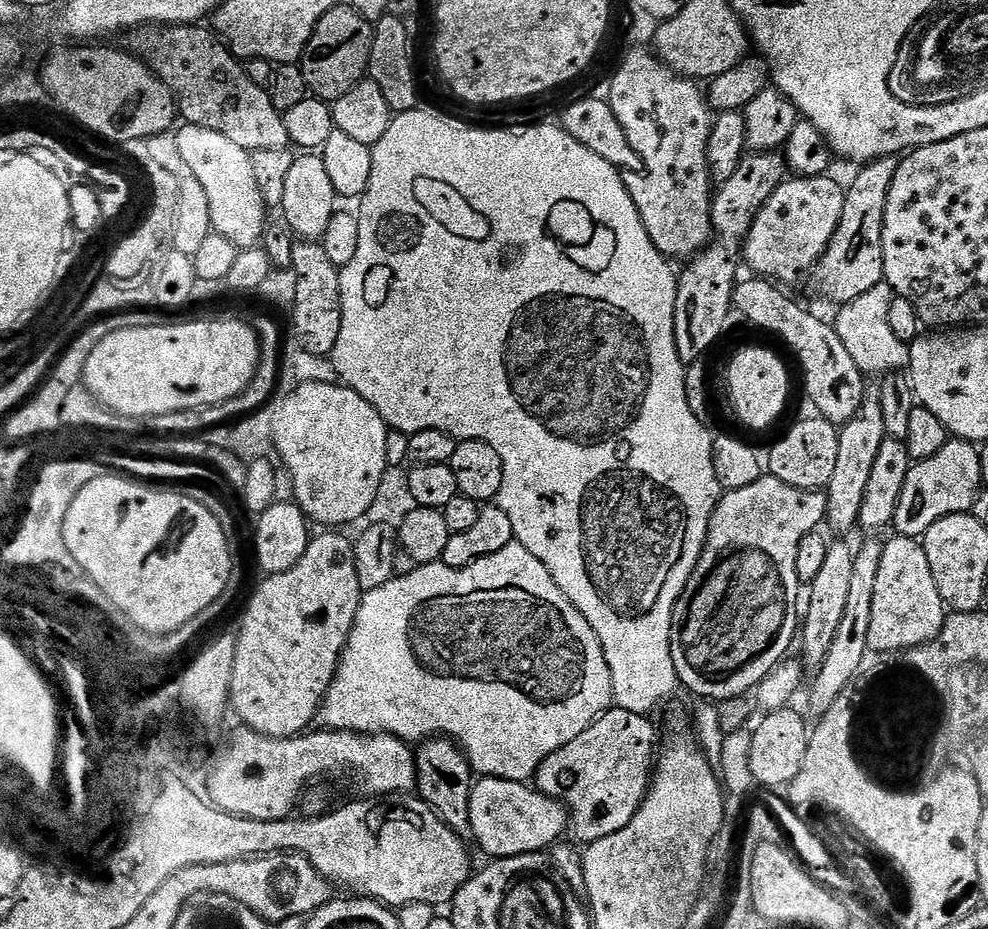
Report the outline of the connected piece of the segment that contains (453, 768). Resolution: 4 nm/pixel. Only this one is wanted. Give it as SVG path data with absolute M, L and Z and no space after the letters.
M430 738L423 741L416 750L417 793L441 816L444 824L450 826L459 836L467 835L469 826L469 795L472 792L474 774L459 747L447 738Z

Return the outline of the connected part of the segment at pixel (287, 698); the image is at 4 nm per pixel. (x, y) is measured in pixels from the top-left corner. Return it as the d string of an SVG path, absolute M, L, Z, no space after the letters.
M336 530L321 531L321 536L309 539L306 554L298 558L298 562L290 570L285 572L273 572L263 577L264 581L256 588L256 593L252 596L252 601L248 604L248 609L244 612L244 621L240 624L240 632L236 636L236 653L234 654L234 678L232 679L232 695L230 697L231 707L236 708L236 712L241 716L243 723L255 732L260 732L263 736L273 736L279 740L287 740L293 736L299 736L305 730L313 727L316 715L320 712L320 707L324 701L324 695L328 692L330 682L336 677L336 667L340 664L340 656L344 652L346 642L350 638L350 630L354 626L354 618L358 614L360 605L360 583L358 582L358 570L354 567L353 541L347 540Z

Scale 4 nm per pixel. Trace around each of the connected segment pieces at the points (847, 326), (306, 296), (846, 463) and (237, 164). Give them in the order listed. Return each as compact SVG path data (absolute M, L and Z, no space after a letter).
M887 281L878 283L871 290L866 290L861 297L841 307L834 327L843 346L849 351L850 358L864 372L866 376L902 372L909 369L911 352L910 345L904 344L894 336L890 327L890 302L893 301L895 292Z
M319 242L293 243L290 269L297 275L295 305L290 311L292 324L296 327L294 338L302 351L331 357L338 342L338 330L342 330L340 269L334 266L334 262L330 262L330 257Z
M872 390L865 395L862 406L858 406L858 414L854 414L854 418L839 429L839 434L838 463L826 489L826 524L836 532L848 532L852 527L857 527L866 482L886 437L879 391Z
M185 123L183 127L184 129L176 132L178 151L182 153L191 176L202 182L202 190L206 190L206 198L210 201L212 231L230 238L230 242L234 242L241 250L257 247L266 227L266 209L262 194L258 194L258 185L254 183L249 153L214 130L189 123Z

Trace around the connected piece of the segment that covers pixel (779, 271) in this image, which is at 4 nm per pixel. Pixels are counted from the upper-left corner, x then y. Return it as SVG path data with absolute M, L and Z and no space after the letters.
M825 174L788 178L777 186L774 194L770 194L742 245L743 259L746 264L748 260L757 277L784 286L796 284L803 278L804 272L811 273L824 257L830 238L834 238L834 230L838 230L838 222L842 218L845 193L845 189L839 188L830 177Z

